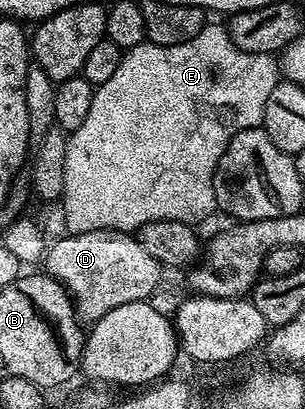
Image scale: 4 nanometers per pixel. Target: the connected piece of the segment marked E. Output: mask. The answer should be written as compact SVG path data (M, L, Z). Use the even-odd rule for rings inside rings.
M207 25L192 37L192 41L184 41L184 45L168 45L161 47L149 41L129 48L123 54L122 60L116 68L116 73L104 84L95 86L92 105L88 108L88 117L80 129L69 132L67 138L67 152L64 160L64 185L60 205L62 215L66 218L67 232L79 235L89 231L124 231L137 232L145 223L171 219L181 223L198 225L201 219L209 217L216 211L214 202L214 174L218 168L220 157L224 157L224 149L228 149L228 141L236 137L244 129L262 127L264 105L268 105L268 97L272 89L280 81L280 63L274 55L257 55L248 53L237 47L226 32L225 26Z

